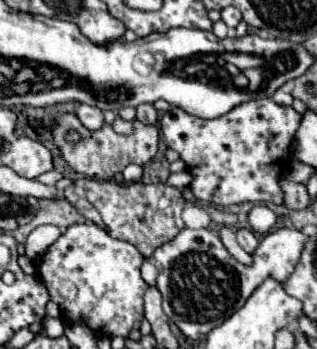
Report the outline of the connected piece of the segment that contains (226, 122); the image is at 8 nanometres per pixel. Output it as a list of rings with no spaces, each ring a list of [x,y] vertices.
[[[257,99],[257,101],[243,103],[235,107],[233,111],[229,111],[227,115],[219,119],[211,119],[211,121],[187,115],[183,109],[173,107],[171,111],[163,115],[159,125],[161,125],[161,133],[165,137],[167,147],[179,153],[179,157],[185,161],[187,169],[193,175],[189,189],[193,191],[195,199],[213,203],[219,207],[241,205],[247,201],[251,203],[271,201],[275,205],[283,205],[283,189],[279,185],[279,179],[283,175],[281,161],[283,157],[289,155],[289,145],[291,145],[291,139],[295,137],[295,131],[299,129],[299,119],[301,115],[293,107],[281,107],[273,103],[273,99]]]

